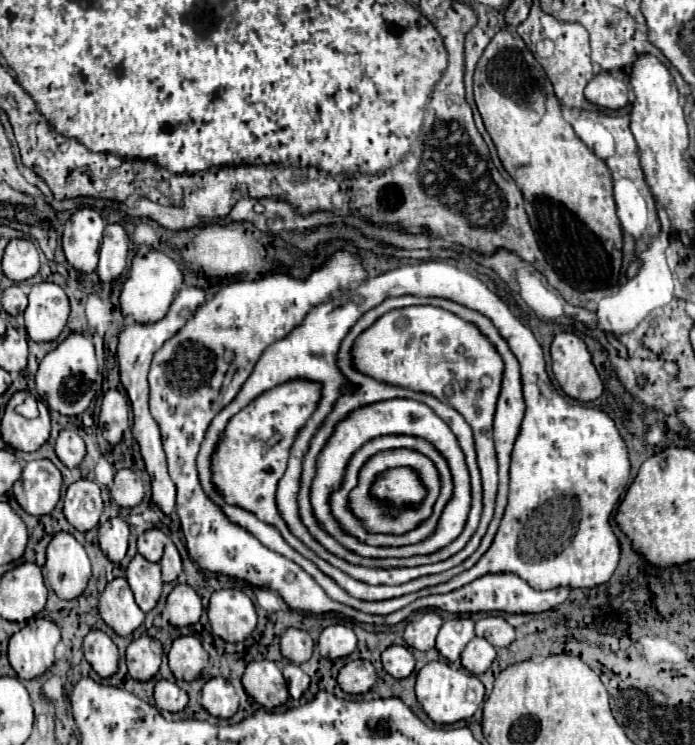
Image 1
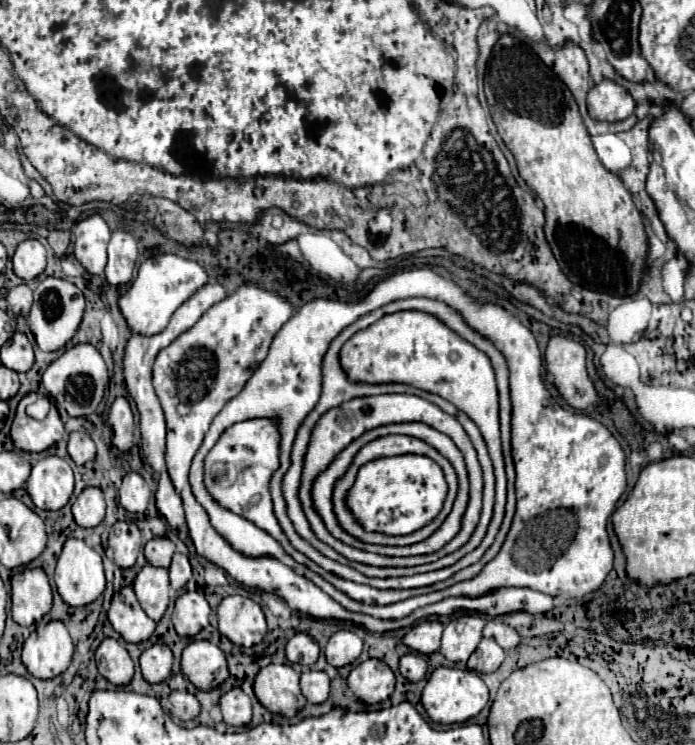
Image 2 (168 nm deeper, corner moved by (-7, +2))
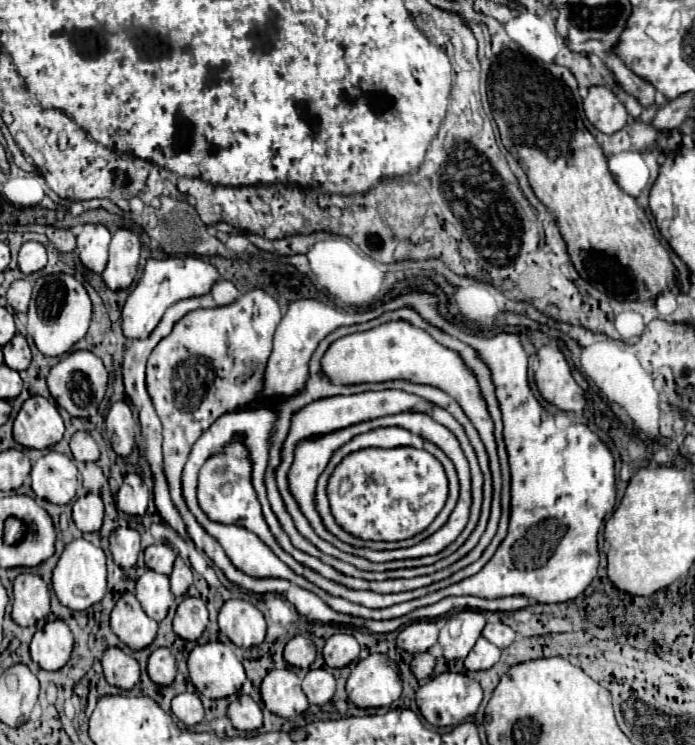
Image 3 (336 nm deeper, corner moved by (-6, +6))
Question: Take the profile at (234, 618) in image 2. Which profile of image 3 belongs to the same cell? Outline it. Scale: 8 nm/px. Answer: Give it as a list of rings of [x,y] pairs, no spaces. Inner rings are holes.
[[[230,599],[222,605],[218,627],[238,647],[260,645],[266,637],[264,615],[244,599]]]

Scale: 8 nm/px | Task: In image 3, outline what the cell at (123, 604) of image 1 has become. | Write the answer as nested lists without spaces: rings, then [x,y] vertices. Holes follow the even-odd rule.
[[[124,593],[116,601],[110,613],[110,627],[118,639],[134,651],[148,647],[158,631],[158,623],[144,613],[134,593]]]

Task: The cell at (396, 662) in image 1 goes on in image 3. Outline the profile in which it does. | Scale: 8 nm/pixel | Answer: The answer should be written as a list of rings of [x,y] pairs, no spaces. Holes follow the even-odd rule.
[[[428,651],[426,653],[416,653],[412,663],[410,663],[410,669],[418,679],[426,679],[426,677],[430,677],[430,673],[434,669],[434,657]]]

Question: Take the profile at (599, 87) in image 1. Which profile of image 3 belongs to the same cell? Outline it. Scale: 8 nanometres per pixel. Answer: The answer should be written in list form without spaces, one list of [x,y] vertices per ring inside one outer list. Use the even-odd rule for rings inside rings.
[[[594,85],[584,99],[584,113],[588,121],[602,133],[616,133],[628,123],[628,111],[624,103],[608,87]]]

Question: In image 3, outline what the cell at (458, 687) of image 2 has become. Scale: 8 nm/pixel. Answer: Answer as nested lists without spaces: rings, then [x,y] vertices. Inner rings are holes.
[[[444,671],[436,677],[432,677],[428,683],[424,683],[416,691],[416,703],[424,719],[436,727],[448,727],[448,725],[458,725],[466,717],[474,715],[482,703],[482,687],[476,679],[468,677],[466,673],[454,673],[454,671]]]

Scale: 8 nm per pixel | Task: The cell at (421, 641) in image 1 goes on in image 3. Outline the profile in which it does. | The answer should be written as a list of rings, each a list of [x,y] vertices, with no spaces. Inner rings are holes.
[[[414,621],[398,633],[396,641],[408,653],[422,653],[438,641],[438,627],[434,621]]]

